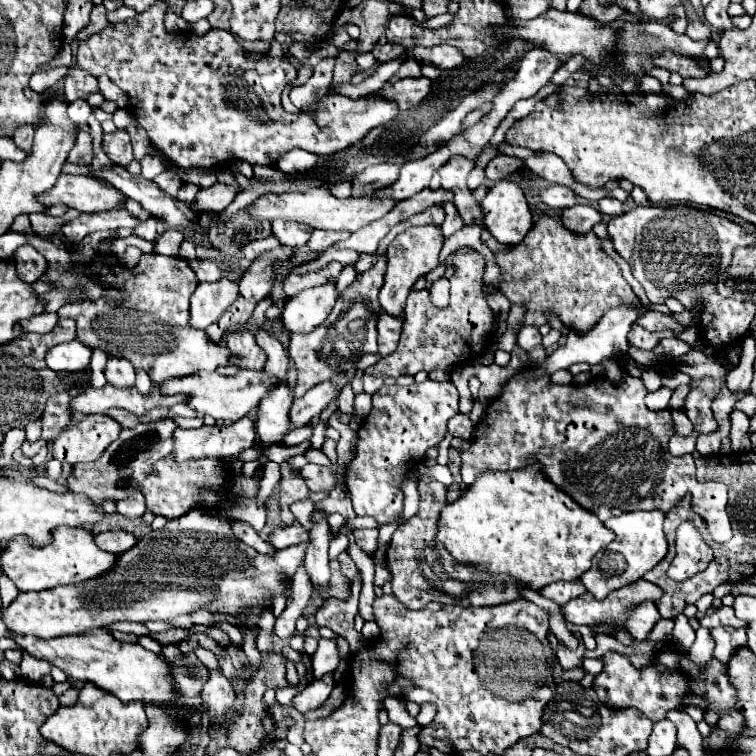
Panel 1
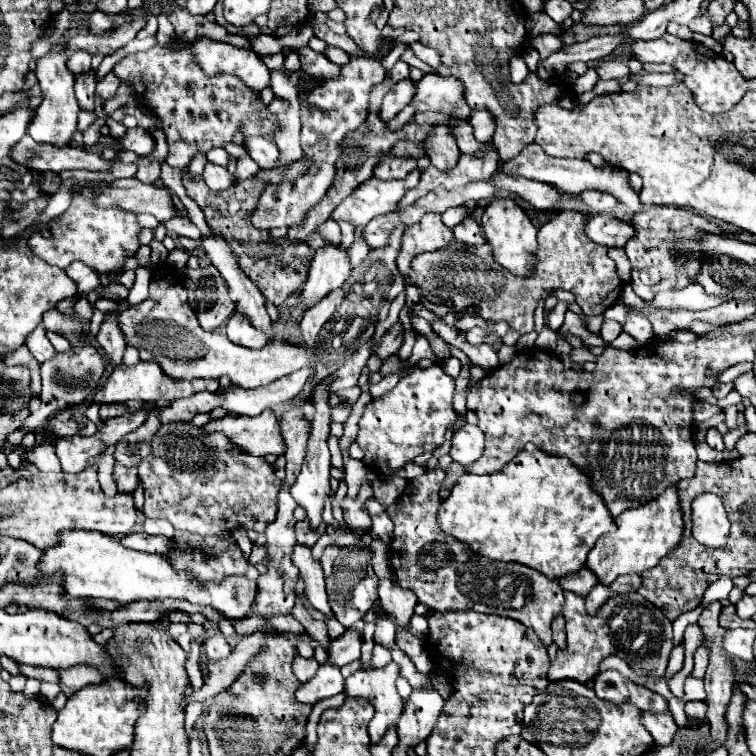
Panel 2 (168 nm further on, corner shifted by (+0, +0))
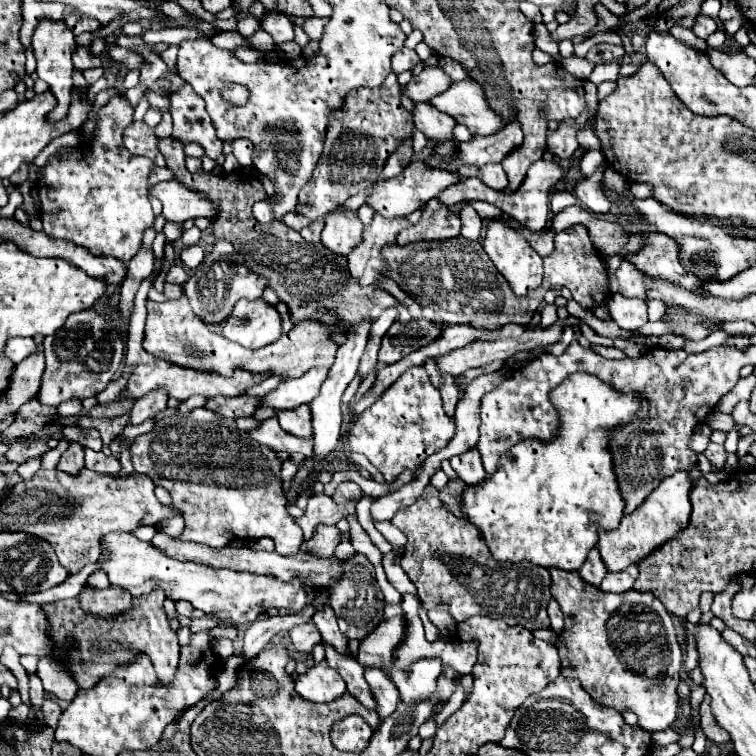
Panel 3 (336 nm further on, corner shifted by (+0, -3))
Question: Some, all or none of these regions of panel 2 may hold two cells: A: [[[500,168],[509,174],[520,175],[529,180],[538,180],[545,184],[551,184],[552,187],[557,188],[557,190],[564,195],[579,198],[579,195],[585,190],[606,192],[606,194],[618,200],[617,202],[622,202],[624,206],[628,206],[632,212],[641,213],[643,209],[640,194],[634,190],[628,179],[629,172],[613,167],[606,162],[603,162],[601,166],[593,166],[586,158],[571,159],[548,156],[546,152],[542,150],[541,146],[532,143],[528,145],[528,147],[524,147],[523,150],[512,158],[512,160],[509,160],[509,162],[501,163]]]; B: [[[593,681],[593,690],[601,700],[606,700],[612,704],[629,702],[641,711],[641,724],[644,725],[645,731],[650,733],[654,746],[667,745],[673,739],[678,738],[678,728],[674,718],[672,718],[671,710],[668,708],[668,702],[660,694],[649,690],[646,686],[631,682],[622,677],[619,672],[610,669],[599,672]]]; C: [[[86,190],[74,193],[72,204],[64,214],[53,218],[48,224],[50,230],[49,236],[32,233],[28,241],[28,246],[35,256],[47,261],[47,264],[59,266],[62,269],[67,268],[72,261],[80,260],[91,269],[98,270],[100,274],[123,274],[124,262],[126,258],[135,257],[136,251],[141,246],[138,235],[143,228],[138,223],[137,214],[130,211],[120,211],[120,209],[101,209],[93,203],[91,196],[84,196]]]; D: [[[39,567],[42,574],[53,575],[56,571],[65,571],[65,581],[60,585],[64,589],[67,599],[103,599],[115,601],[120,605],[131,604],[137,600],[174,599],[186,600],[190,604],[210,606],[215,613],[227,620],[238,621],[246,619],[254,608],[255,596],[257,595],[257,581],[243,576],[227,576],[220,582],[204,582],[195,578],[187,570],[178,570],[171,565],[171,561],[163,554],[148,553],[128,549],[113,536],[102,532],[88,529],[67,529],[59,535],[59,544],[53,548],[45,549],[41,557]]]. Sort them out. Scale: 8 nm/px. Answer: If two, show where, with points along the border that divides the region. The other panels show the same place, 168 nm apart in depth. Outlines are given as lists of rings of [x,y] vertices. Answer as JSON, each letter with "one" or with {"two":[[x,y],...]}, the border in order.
{"A":"one","B":{"two":[[668,708],[656,712],[643,711],[641,713]]},"C":"one","D":"one"}

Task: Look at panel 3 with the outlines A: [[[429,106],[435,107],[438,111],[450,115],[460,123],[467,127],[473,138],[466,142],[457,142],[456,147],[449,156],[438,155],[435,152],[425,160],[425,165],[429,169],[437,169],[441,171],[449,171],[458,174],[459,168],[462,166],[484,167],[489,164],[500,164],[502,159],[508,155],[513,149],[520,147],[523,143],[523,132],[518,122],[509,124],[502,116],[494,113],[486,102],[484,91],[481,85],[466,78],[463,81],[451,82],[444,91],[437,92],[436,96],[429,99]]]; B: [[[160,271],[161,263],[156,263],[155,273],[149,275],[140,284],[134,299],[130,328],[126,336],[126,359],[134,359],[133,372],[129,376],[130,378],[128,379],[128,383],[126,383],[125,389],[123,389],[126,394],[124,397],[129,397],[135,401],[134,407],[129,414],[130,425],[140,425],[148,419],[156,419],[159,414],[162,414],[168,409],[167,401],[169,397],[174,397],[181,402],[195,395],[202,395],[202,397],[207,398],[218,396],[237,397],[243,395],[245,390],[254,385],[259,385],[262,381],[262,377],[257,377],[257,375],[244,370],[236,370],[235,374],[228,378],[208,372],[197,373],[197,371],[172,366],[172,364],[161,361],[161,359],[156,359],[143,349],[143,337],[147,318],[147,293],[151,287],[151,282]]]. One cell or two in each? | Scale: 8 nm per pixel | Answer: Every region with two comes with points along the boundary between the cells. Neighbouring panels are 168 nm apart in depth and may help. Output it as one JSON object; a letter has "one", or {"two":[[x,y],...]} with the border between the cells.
{"A":{"two":[[507,122],[503,127],[500,127],[491,134],[473,136]]},"B":{"two":[[169,396],[162,389],[156,389],[135,401]]}}

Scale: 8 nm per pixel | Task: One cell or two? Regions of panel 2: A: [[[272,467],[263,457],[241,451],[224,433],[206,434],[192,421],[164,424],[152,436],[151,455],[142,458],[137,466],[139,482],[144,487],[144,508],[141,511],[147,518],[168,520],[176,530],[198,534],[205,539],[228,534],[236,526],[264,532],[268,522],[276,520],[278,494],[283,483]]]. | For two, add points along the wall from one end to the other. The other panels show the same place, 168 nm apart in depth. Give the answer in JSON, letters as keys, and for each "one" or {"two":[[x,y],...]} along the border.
{"A":"one"}

